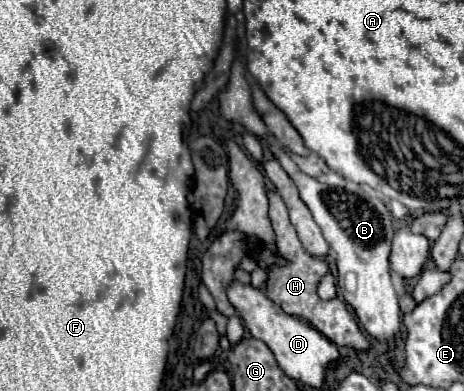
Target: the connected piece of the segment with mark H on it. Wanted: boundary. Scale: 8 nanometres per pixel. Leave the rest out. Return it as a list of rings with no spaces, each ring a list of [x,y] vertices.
[[[270,190],[270,220],[274,224],[274,232],[276,232],[276,240],[278,240],[278,250],[292,264],[284,266],[284,268],[272,268],[270,270],[266,296],[272,302],[276,302],[286,314],[292,314],[292,316],[298,316],[298,318],[306,318],[318,332],[322,332],[336,346],[348,346],[352,350],[370,350],[372,344],[362,334],[362,330],[360,330],[358,322],[354,320],[352,312],[348,310],[346,302],[342,302],[340,298],[334,298],[334,300],[328,300],[328,302],[318,298],[316,284],[318,284],[320,276],[324,276],[328,272],[328,264],[322,258],[310,256],[302,248],[294,226],[288,222],[288,212],[286,212],[286,206],[282,204],[282,198],[278,194],[274,194],[272,190]]]

